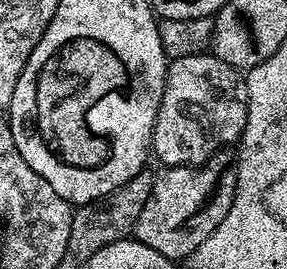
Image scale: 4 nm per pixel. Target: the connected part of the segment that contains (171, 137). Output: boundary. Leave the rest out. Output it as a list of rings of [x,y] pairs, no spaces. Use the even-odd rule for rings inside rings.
[[[211,52],[204,54],[192,54],[191,56],[183,56],[182,58],[174,58],[168,63],[165,71],[165,87],[163,88],[163,96],[159,104],[159,112],[155,120],[155,128],[153,129],[153,144],[151,147],[152,157],[158,158],[162,163],[162,167],[170,166],[201,166],[205,163],[215,150],[229,148],[240,139],[243,128],[247,124],[247,88],[245,87],[245,79],[242,71],[235,69],[233,66],[228,66],[223,60],[219,60]]]

